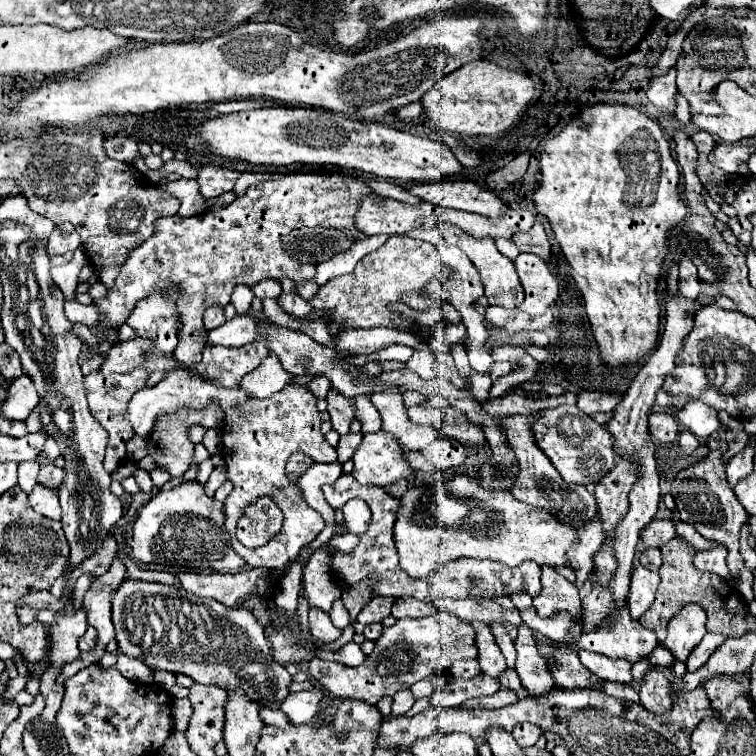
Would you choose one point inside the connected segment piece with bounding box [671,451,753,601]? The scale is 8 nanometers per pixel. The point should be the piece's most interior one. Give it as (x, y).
(703, 496)

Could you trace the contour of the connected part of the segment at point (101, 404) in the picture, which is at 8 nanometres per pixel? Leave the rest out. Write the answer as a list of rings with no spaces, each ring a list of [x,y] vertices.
[[[133,369],[131,373],[127,375],[111,375],[111,377],[101,377],[101,373],[97,371],[95,375],[89,375],[85,377],[85,395],[87,395],[87,401],[89,401],[89,409],[93,413],[93,417],[107,429],[109,433],[109,443],[107,443],[107,455],[105,455],[105,469],[109,473],[113,473],[119,465],[125,463],[127,459],[127,451],[125,451],[125,445],[129,439],[135,437],[133,429],[131,429],[131,423],[125,419],[125,409],[127,409],[127,403],[129,399],[141,391],[145,387],[145,381],[147,381],[149,373],[145,369]]]

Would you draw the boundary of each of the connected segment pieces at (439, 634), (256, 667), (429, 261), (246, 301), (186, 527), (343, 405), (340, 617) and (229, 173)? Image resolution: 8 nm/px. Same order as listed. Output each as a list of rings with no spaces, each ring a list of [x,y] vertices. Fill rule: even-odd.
[[[439,611],[421,619],[399,619],[393,627],[383,629],[375,641],[375,649],[365,657],[359,667],[345,667],[335,661],[309,661],[309,675],[321,685],[325,693],[337,699],[361,699],[377,705],[383,695],[393,697],[399,689],[409,689],[415,681],[431,673],[447,671],[455,661],[477,659],[475,629],[451,613]]]
[[[123,581],[113,595],[113,625],[117,633],[119,651],[131,659],[147,663],[151,669],[165,669],[171,673],[183,673],[203,685],[219,685],[227,691],[243,689],[245,695],[259,703],[261,707],[281,707],[289,695],[289,685],[293,677],[285,667],[273,661],[269,641],[263,627],[247,609],[223,607],[213,599],[201,599],[185,589],[173,585],[147,583],[147,581]]]
[[[391,235],[377,251],[365,255],[355,271],[333,277],[327,281],[319,293],[311,299],[311,305],[315,309],[335,309],[333,321],[343,323],[345,329],[359,327],[393,327],[391,319],[395,313],[389,311],[391,301],[401,301],[403,293],[419,293],[423,295],[423,289],[433,279],[445,279],[451,271],[443,265],[435,245],[419,239],[411,239],[407,235]]]
[[[237,285],[235,291],[233,291],[233,295],[231,295],[231,303],[235,305],[237,313],[243,315],[243,313],[249,311],[253,297],[255,297],[255,295],[253,295],[253,291],[251,291],[249,285]]]
[[[169,483],[139,511],[133,525],[131,557],[139,565],[161,565],[169,573],[239,573],[247,563],[231,547],[223,523],[223,503],[207,497],[201,483]],[[175,529],[179,531],[177,539],[171,535]]]
[[[333,389],[333,391],[329,393],[329,397],[327,397],[327,411],[329,411],[329,415],[331,415],[333,429],[335,429],[339,435],[349,433],[351,419],[353,419],[353,399],[341,397],[341,395],[337,395],[337,391]]]
[[[337,599],[337,601],[333,603],[333,607],[331,607],[331,611],[329,611],[329,617],[331,617],[333,625],[339,627],[339,629],[345,629],[345,627],[349,625],[349,621],[351,621],[351,617],[349,617],[349,613],[347,613],[347,609],[345,609],[345,605],[343,605],[341,599]]]
[[[205,165],[199,169],[199,191],[205,199],[219,197],[227,191],[233,191],[233,185],[239,177],[239,171],[225,169],[225,167],[215,167],[215,165]]]

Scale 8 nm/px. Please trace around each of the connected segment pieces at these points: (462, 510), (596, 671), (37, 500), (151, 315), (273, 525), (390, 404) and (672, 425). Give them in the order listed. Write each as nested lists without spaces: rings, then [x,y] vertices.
[[[457,475],[441,487],[409,489],[397,509],[393,539],[401,555],[401,567],[413,579],[423,579],[459,557],[501,561],[507,567],[517,567],[525,559],[551,567],[569,565],[565,551],[577,541],[577,531],[559,523],[549,511],[519,503],[509,491],[483,491],[479,479]]]
[[[579,655],[581,663],[601,681],[631,683],[631,665],[623,661],[611,661],[605,655]]]
[[[37,485],[31,493],[29,493],[29,503],[31,507],[49,517],[49,519],[55,519],[59,521],[61,519],[61,507],[59,507],[59,497],[55,495],[55,491],[47,491],[47,487],[41,487]]]
[[[155,291],[155,295],[137,303],[127,325],[133,327],[139,337],[149,339],[153,347],[169,359],[179,343],[175,327],[175,291]]]
[[[263,495],[243,509],[243,517],[237,525],[237,539],[245,547],[261,547],[269,543],[281,527],[283,519],[279,519],[279,507],[269,495]]]
[[[395,387],[391,391],[371,391],[367,393],[375,409],[379,411],[383,423],[381,429],[387,433],[393,433],[401,445],[407,449],[425,449],[425,445],[431,443],[431,437],[437,435],[435,429],[415,425],[409,421],[405,413],[405,403],[403,403],[403,389]]]
[[[651,413],[649,435],[663,445],[673,443],[679,437],[679,421],[669,413]]]

